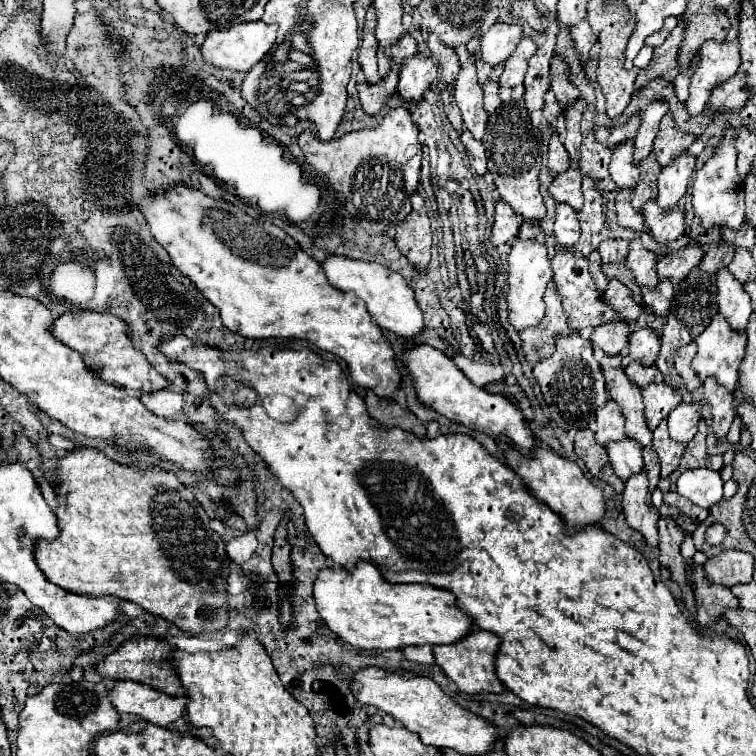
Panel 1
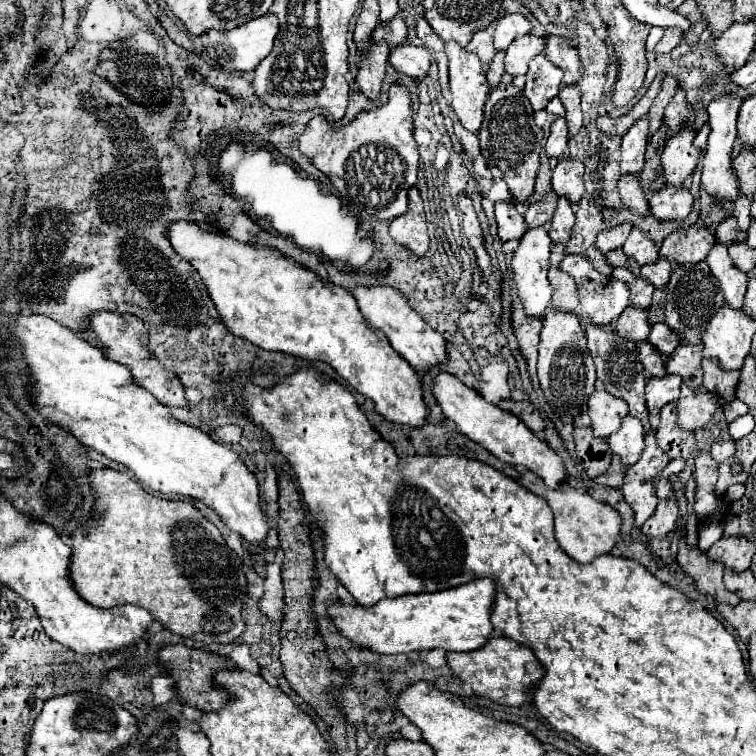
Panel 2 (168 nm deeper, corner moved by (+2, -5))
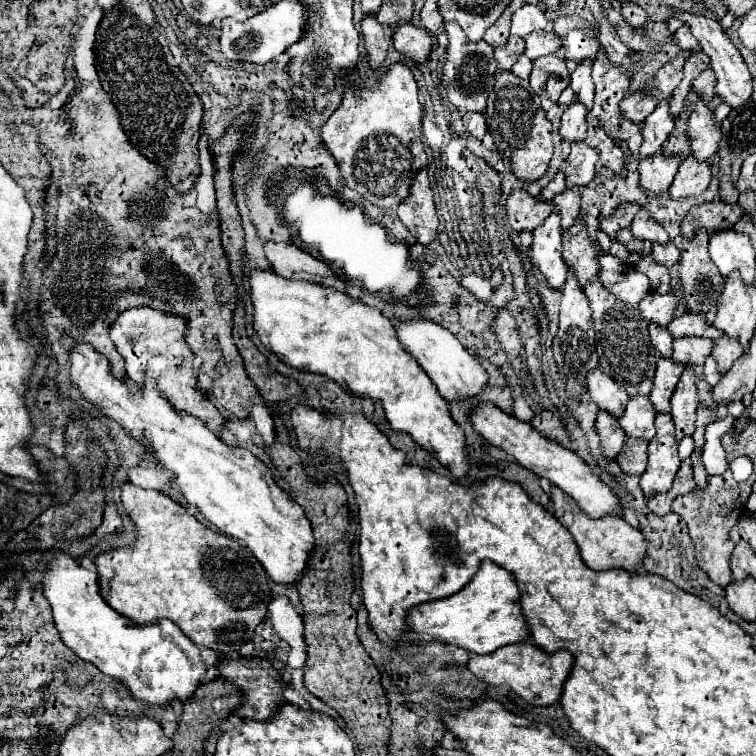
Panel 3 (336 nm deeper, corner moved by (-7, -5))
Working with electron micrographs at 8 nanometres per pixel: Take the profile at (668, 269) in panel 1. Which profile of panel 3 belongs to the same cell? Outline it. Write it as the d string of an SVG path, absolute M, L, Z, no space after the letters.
M721 200L695 206L687 212L687 216L681 222L681 236L691 238L695 236L695 230L701 228L705 228L707 234L713 234L715 230L729 230L741 218L741 214L743 210L739 208L739 204L731 206Z

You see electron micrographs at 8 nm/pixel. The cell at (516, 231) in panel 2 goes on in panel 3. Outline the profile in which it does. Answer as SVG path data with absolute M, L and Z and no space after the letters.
M513 190L505 204L509 226L517 232L533 232L555 210L551 202L541 202L525 190Z

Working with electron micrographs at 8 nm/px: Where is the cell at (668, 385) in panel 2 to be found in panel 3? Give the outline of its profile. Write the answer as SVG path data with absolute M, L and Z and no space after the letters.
M669 358L659 360L657 372L655 372L655 384L653 384L653 390L649 396L657 414L669 414L669 408L671 408L669 398L677 386L677 382L679 382L683 370L685 370L683 364L677 364Z

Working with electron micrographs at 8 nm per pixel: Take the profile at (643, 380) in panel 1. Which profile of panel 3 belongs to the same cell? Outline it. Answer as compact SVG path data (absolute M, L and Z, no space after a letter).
M649 326L649 334L651 334L651 344L655 346L655 350L663 356L663 358L671 358L671 334L667 332L667 328L661 326Z

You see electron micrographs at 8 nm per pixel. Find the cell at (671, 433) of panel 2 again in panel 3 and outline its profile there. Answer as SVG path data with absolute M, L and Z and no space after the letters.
M687 368L671 396L671 416L675 422L675 440L681 442L685 436L693 436L697 420L697 388L695 374Z

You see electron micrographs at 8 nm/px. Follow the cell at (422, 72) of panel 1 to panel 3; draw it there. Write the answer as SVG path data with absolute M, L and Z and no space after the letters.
M399 24L395 34L393 34L393 46L399 54L411 58L413 62L421 64L429 58L431 54L431 36L421 30L421 28L415 28L413 24Z

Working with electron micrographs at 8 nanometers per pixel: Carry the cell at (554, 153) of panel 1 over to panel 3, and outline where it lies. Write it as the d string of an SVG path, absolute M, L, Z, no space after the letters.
M573 102L561 116L561 128L559 128L559 136L563 140L569 142L581 142L585 140L585 130L587 130L587 122L585 122L587 110L581 102Z

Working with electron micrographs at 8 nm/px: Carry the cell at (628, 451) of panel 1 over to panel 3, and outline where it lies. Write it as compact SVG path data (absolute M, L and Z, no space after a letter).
M633 396L625 408L625 414L619 418L619 426L629 438L645 438L647 442L655 436L655 410L647 396Z

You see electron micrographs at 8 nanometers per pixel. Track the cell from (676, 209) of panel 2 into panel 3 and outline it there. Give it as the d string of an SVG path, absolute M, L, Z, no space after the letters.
M693 156L681 162L673 184L669 186L669 196L673 200L691 198L703 194L711 180L711 168L705 162L697 162Z

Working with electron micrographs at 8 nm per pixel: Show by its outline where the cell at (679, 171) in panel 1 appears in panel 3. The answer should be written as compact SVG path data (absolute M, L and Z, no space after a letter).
M703 100L695 104L695 110L691 112L687 120L687 136L691 146L691 156L699 162L707 162L721 140L721 130L713 124L713 112L707 108Z

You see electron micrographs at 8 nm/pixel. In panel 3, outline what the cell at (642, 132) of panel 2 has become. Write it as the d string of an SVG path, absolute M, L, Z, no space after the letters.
M663 100L653 114L649 114L645 118L645 126L643 126L643 144L639 148L641 158L647 158L651 154L657 154L661 150L661 144L665 142L665 138L671 134L673 130L673 116L669 114L669 104L667 100Z

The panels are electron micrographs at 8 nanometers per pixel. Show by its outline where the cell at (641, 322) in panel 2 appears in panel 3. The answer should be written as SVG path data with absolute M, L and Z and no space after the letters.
M649 294L641 304L639 304L639 312L643 316L643 320L647 324L659 324L659 326L667 326L673 320L673 312L677 306L679 298L673 294Z

